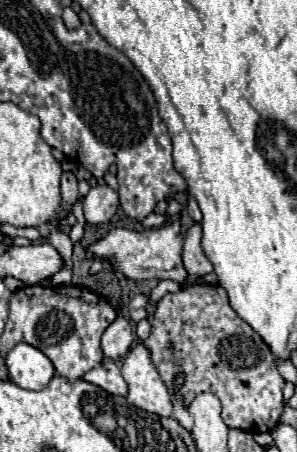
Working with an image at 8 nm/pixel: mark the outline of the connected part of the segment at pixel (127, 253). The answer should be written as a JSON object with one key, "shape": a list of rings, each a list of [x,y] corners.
{"shape":[[[168,223],[158,229],[146,229],[146,231],[130,231],[130,229],[112,229],[104,239],[88,247],[88,251],[94,257],[102,259],[116,259],[118,271],[122,271],[132,281],[142,279],[172,279],[176,283],[184,283],[188,277],[188,271],[182,265],[182,243],[184,237],[180,233],[180,223]]]}

